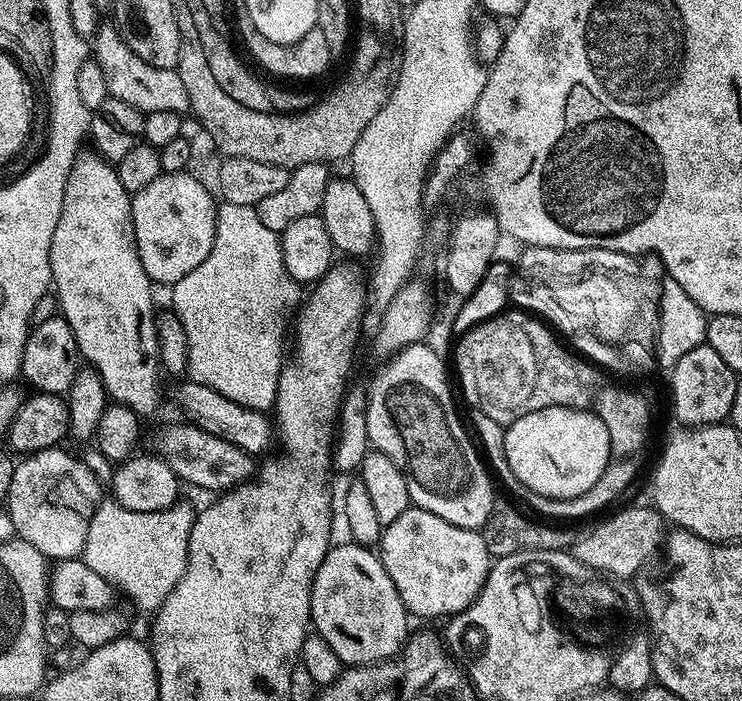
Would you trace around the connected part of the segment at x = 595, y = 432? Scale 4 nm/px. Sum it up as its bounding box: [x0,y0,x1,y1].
[504,405,611,500]

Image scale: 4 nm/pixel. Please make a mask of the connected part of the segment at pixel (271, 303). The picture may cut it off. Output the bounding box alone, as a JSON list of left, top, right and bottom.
[170,203,302,413]

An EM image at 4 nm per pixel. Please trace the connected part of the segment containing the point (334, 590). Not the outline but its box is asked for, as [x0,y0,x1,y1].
[311,542,410,666]

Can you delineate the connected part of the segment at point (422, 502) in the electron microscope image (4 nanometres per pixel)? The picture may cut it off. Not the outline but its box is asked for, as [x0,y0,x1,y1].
[366,342,494,530]

